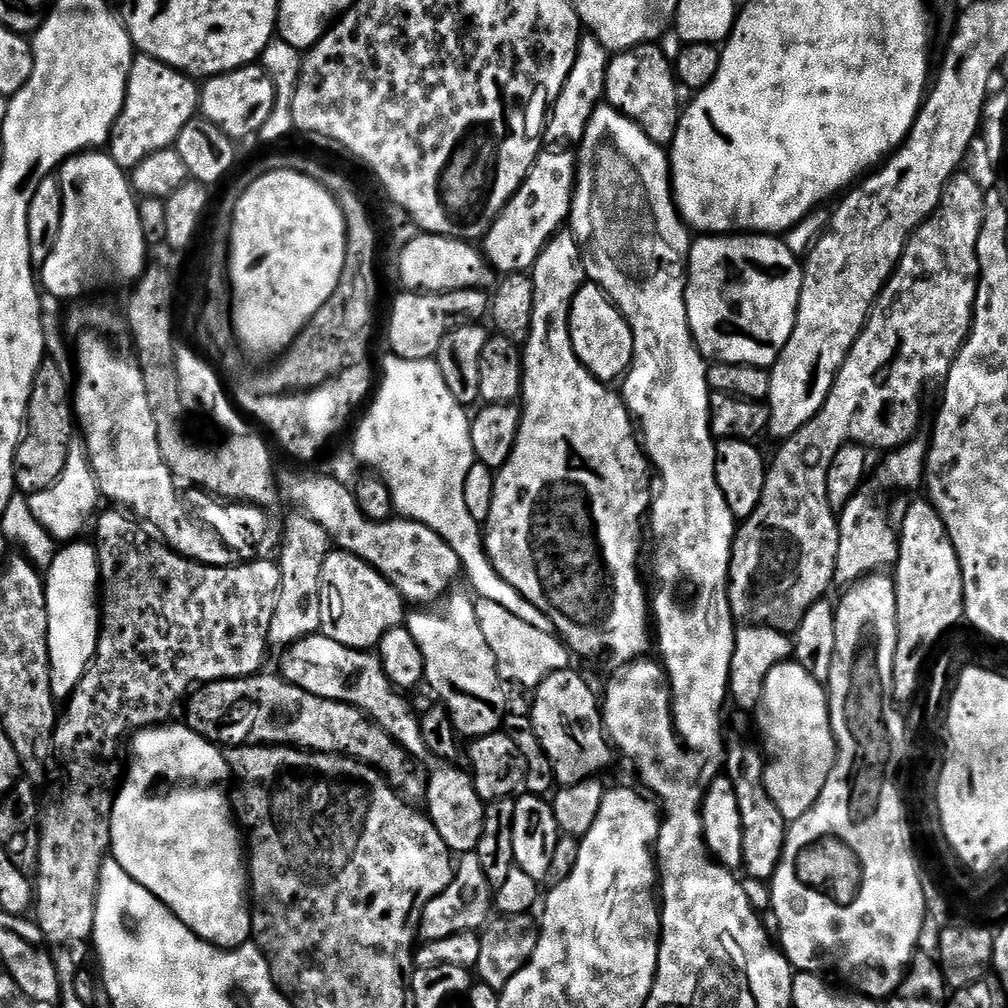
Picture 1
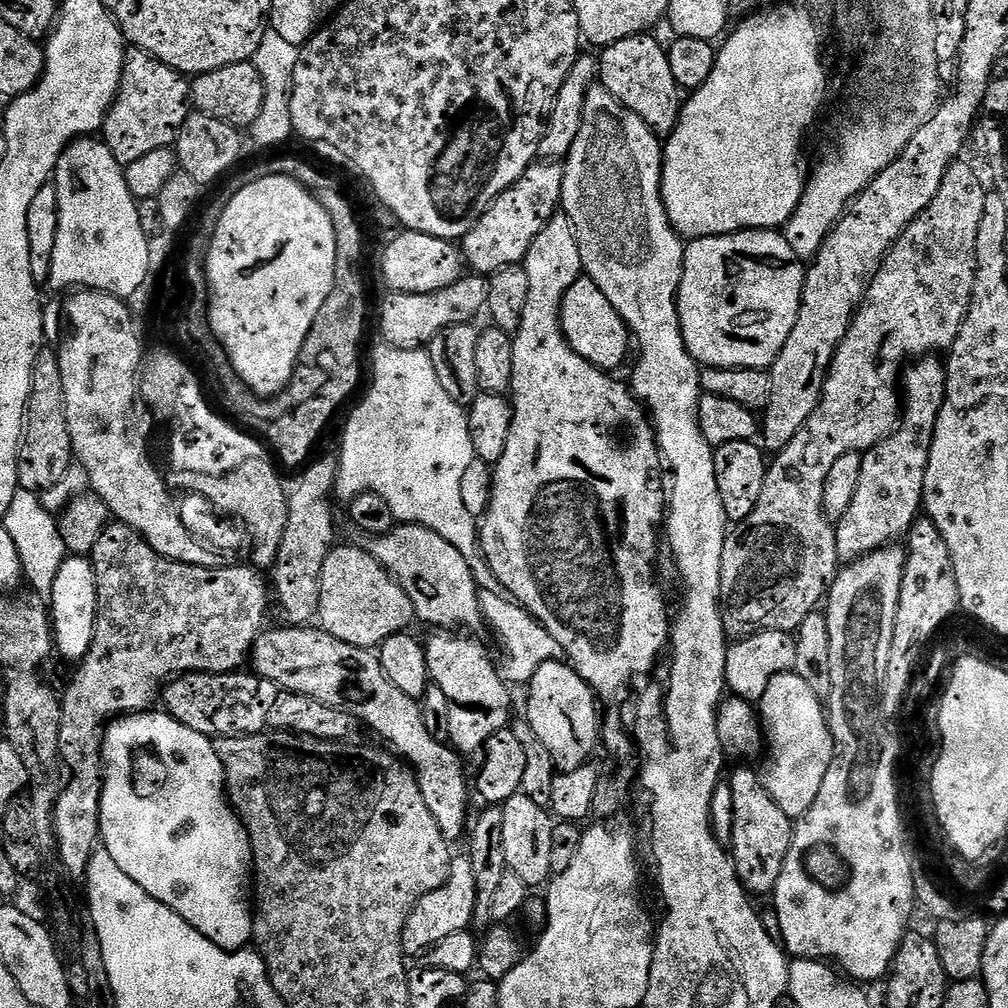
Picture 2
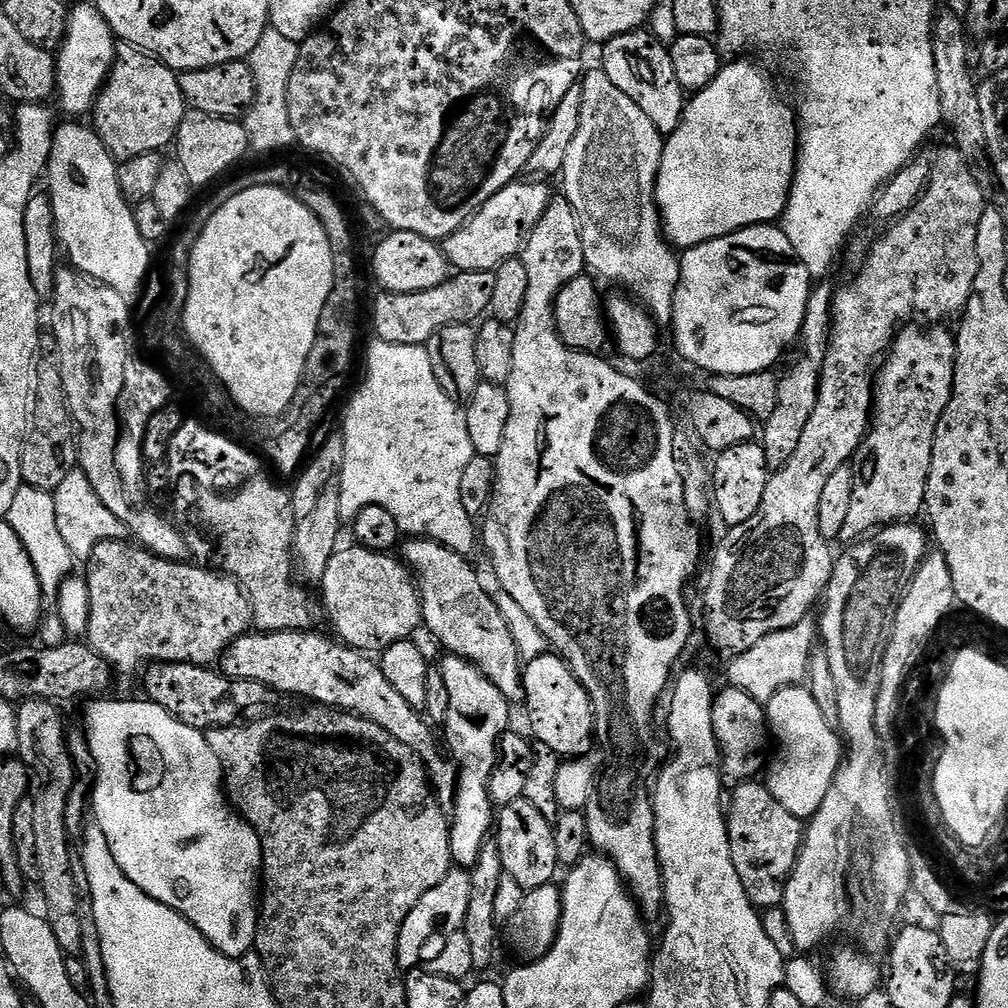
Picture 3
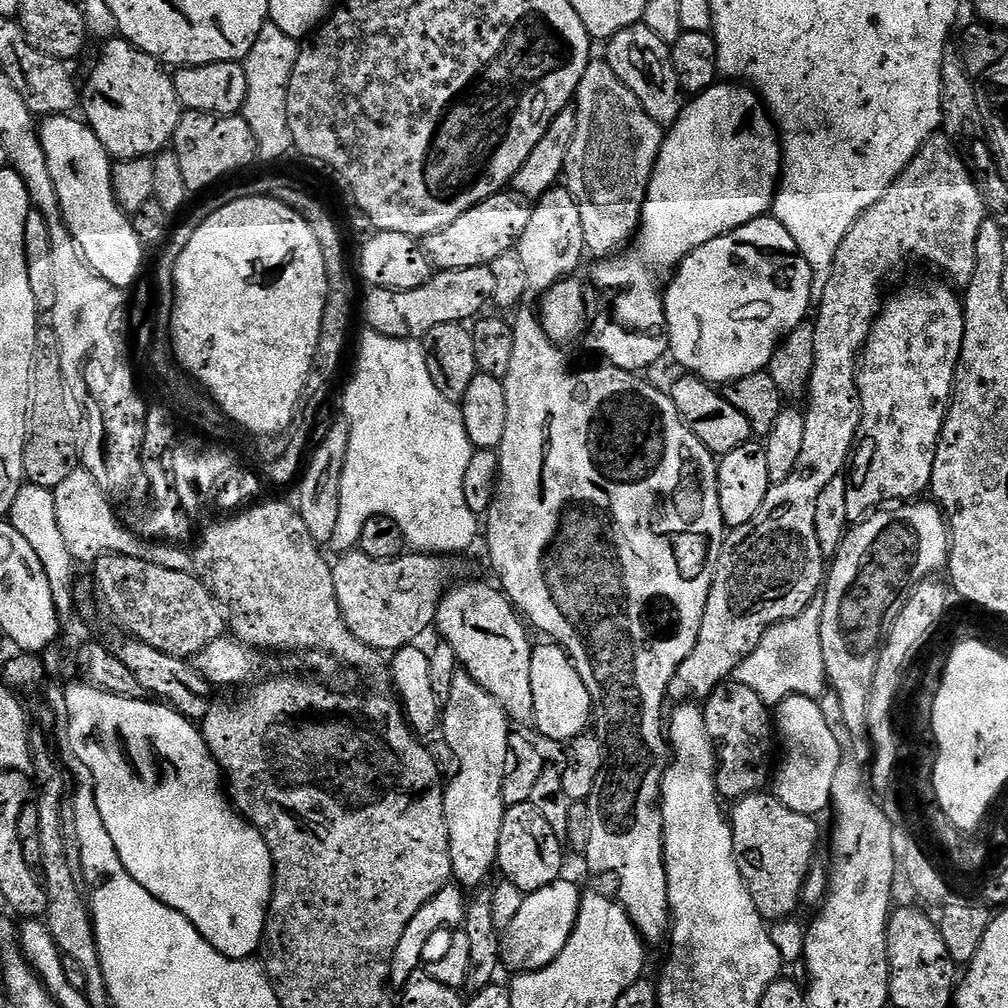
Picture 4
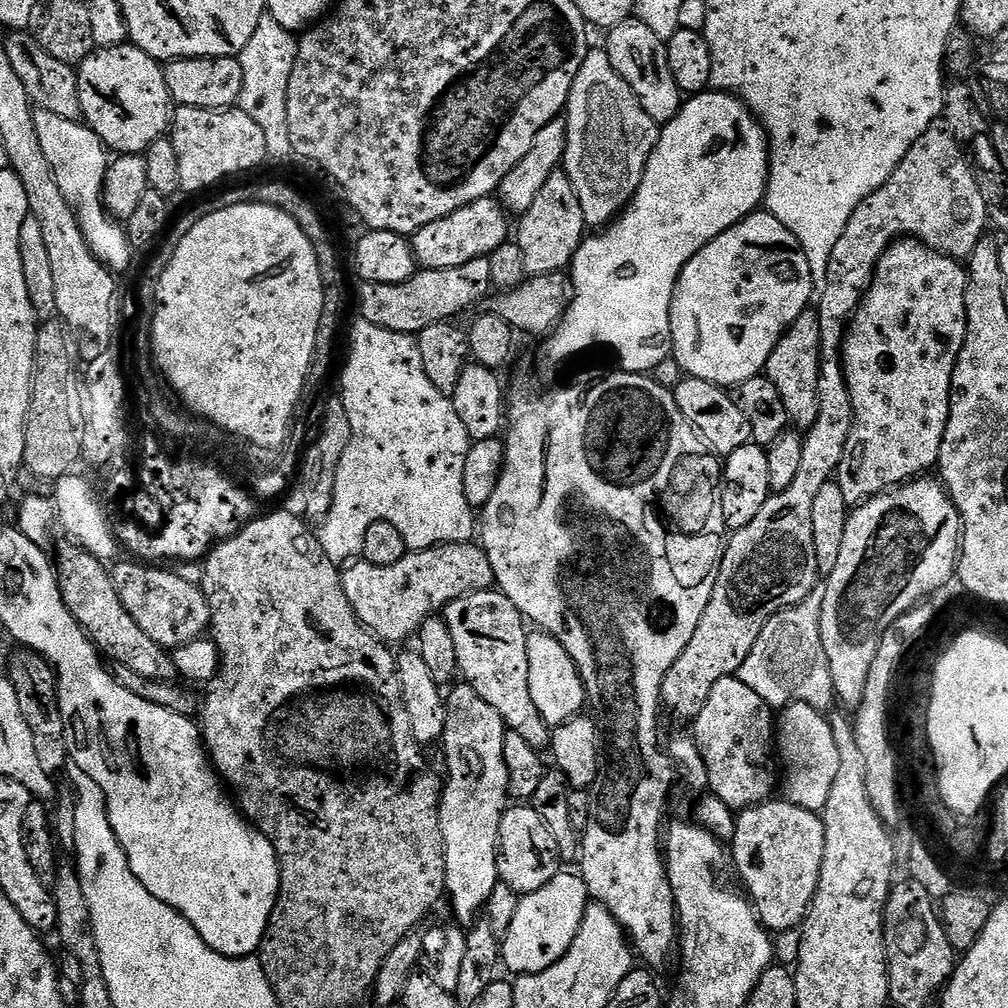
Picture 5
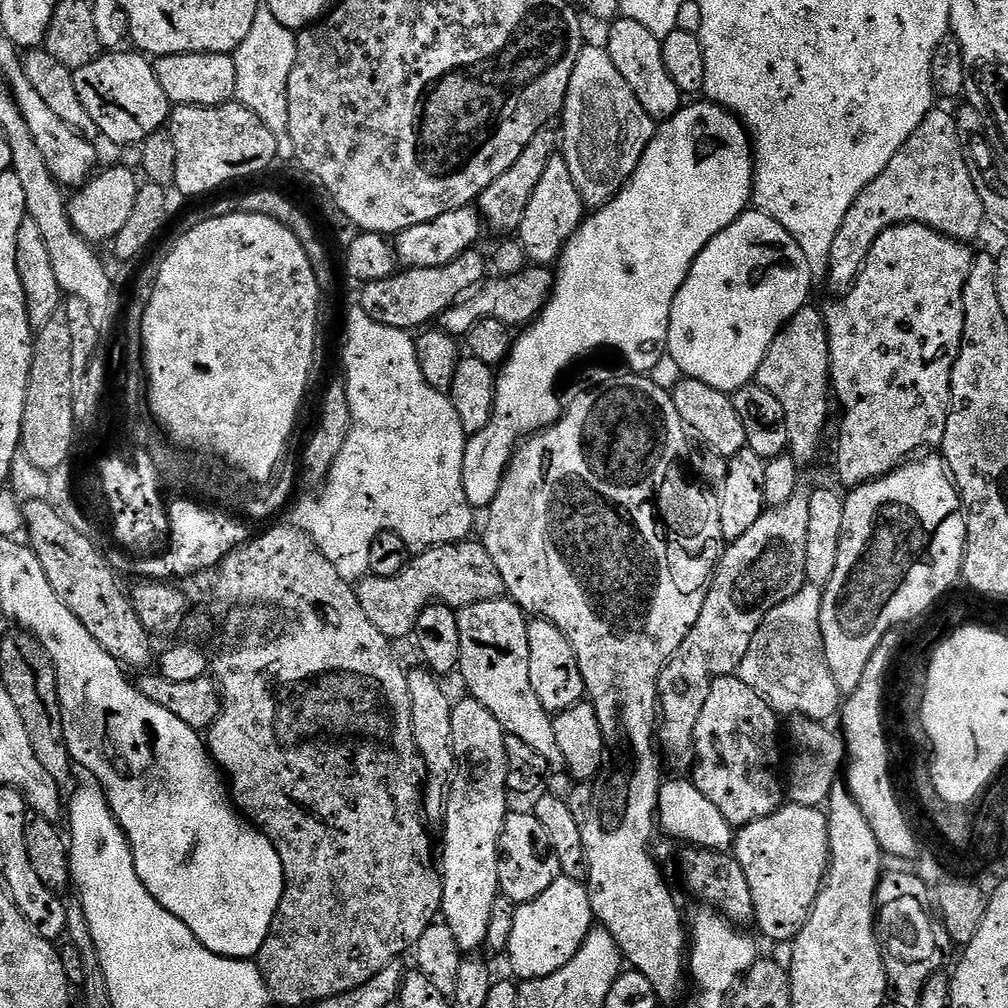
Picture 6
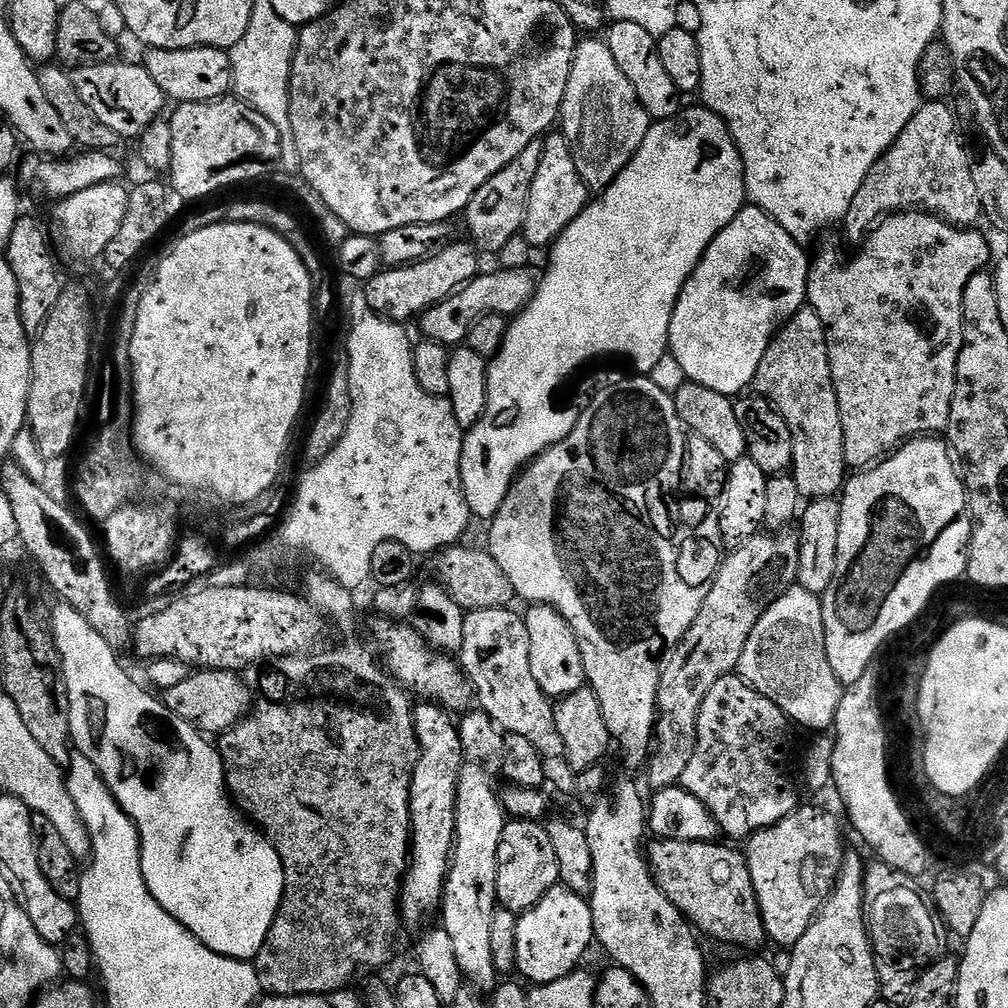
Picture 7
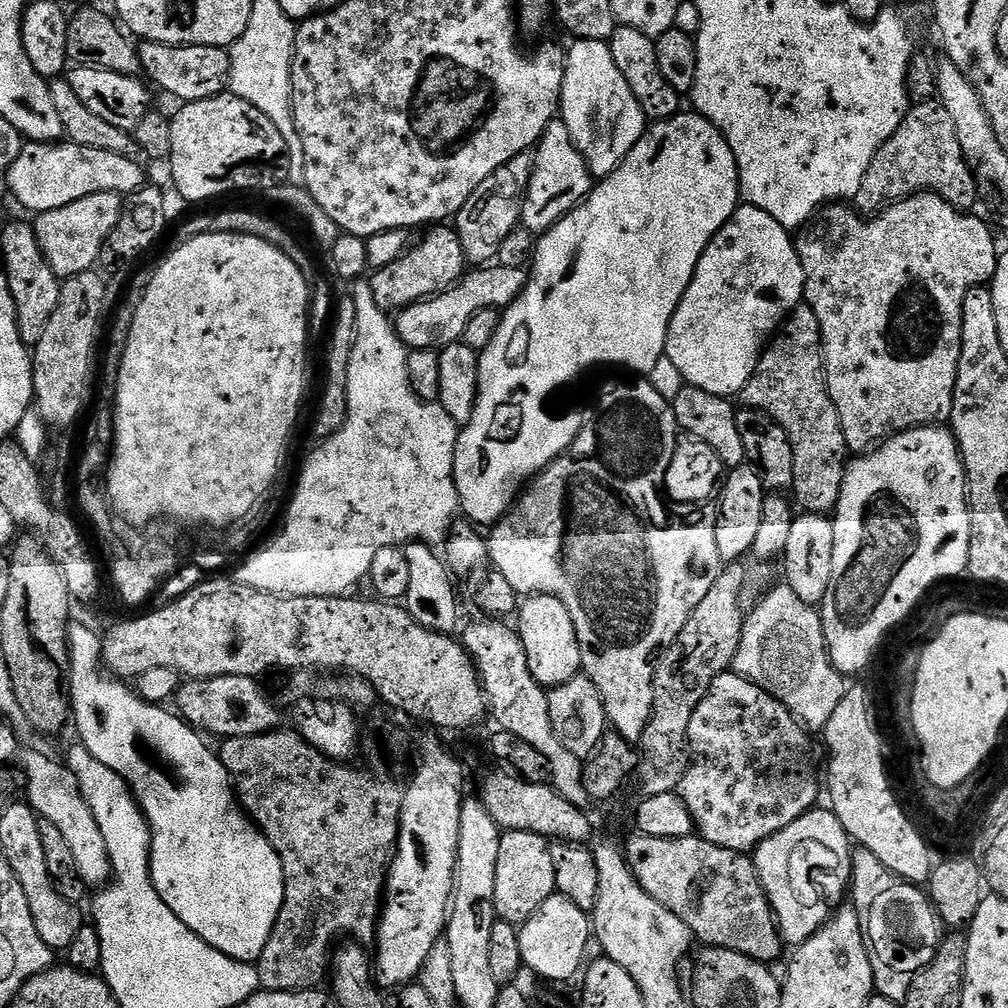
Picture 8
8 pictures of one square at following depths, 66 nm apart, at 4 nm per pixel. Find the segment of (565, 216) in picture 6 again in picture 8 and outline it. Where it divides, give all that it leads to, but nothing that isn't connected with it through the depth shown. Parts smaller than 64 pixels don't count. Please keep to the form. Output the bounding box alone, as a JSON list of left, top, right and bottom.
[520,118,593,234]

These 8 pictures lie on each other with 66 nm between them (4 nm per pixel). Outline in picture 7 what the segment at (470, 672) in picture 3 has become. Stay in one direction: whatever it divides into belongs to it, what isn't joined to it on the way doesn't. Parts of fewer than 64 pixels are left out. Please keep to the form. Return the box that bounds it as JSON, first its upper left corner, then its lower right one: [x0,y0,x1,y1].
[442,710,506,994]

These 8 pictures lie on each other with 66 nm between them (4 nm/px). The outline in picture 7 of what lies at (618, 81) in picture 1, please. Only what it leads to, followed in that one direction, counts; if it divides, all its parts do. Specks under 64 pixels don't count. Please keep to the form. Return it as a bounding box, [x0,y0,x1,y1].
[606,20,682,121]

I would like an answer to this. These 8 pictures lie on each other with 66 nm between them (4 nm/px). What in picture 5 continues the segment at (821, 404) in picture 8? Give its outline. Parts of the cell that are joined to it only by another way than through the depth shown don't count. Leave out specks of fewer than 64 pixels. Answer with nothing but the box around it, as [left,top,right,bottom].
[766,310,822,430]

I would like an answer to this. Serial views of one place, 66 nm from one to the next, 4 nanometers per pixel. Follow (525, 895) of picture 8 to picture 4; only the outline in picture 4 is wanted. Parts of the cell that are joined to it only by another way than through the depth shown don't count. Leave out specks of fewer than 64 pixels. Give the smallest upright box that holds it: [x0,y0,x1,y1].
[496,802,564,893]

